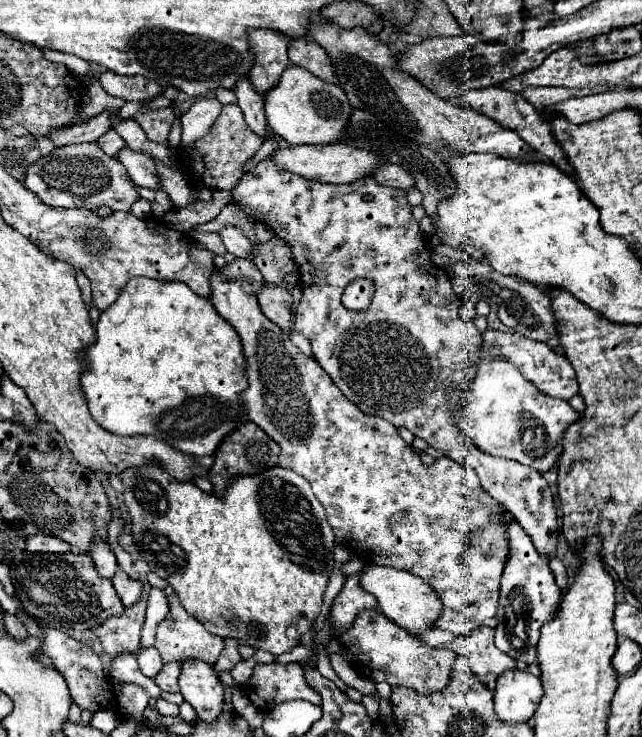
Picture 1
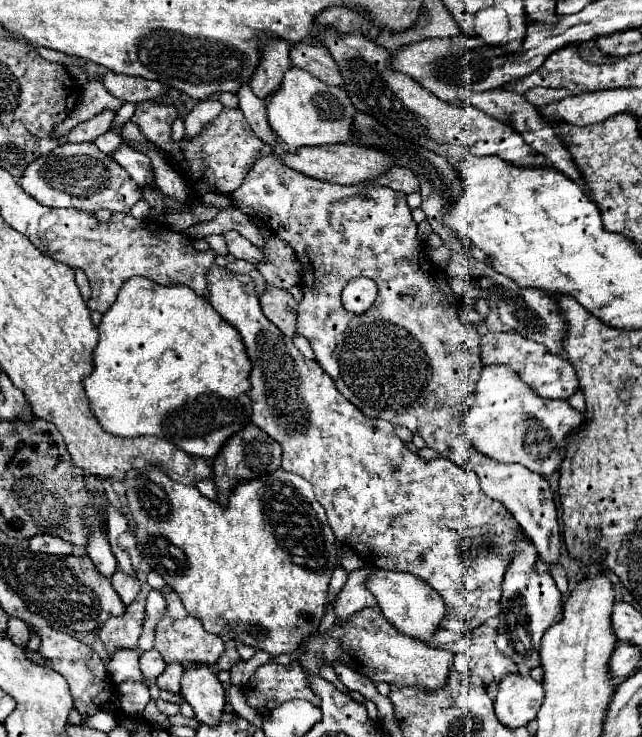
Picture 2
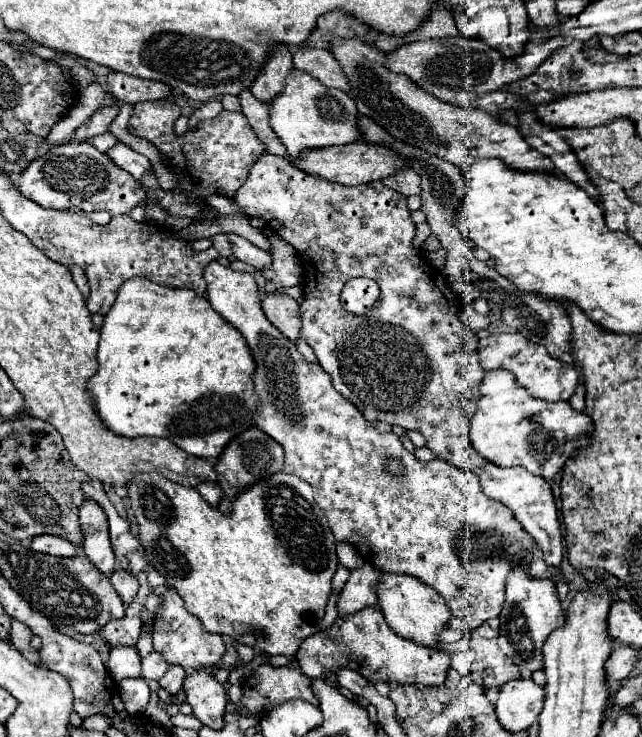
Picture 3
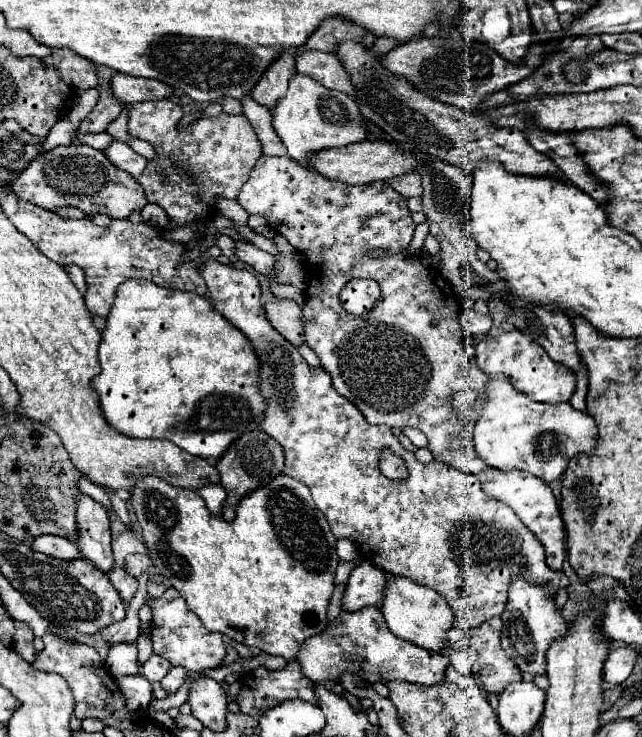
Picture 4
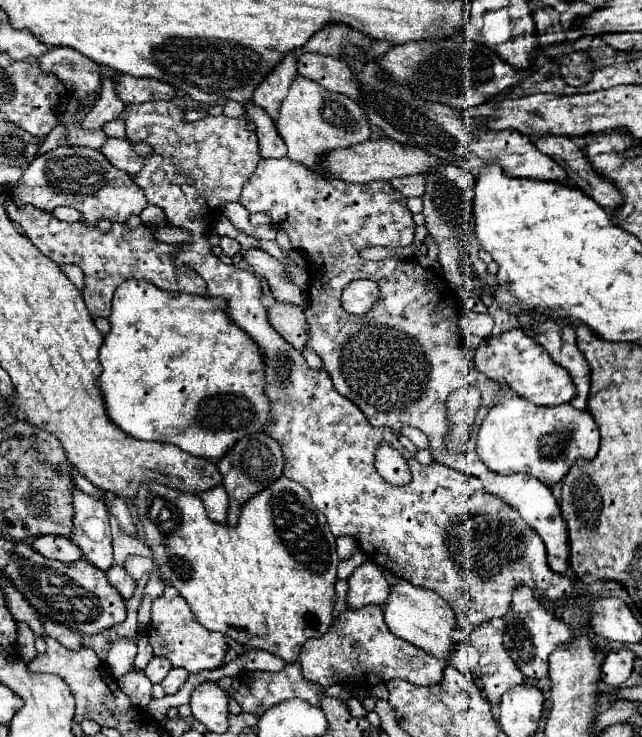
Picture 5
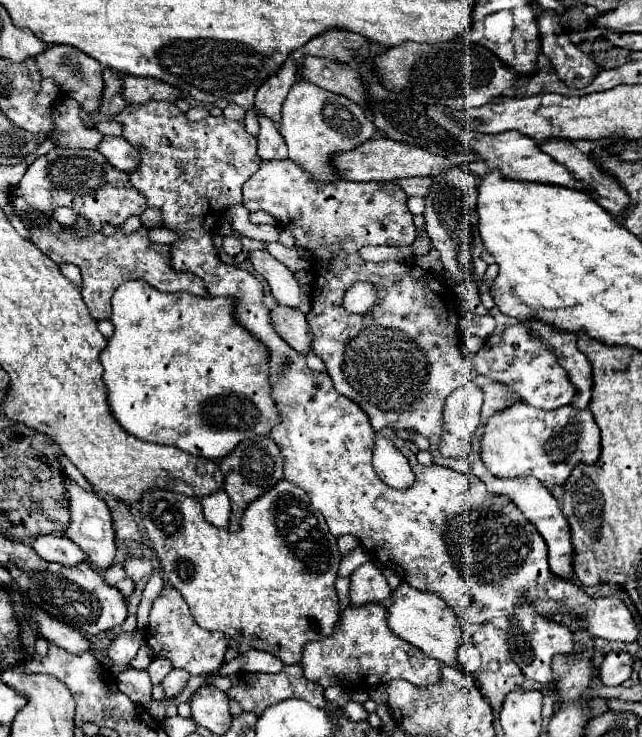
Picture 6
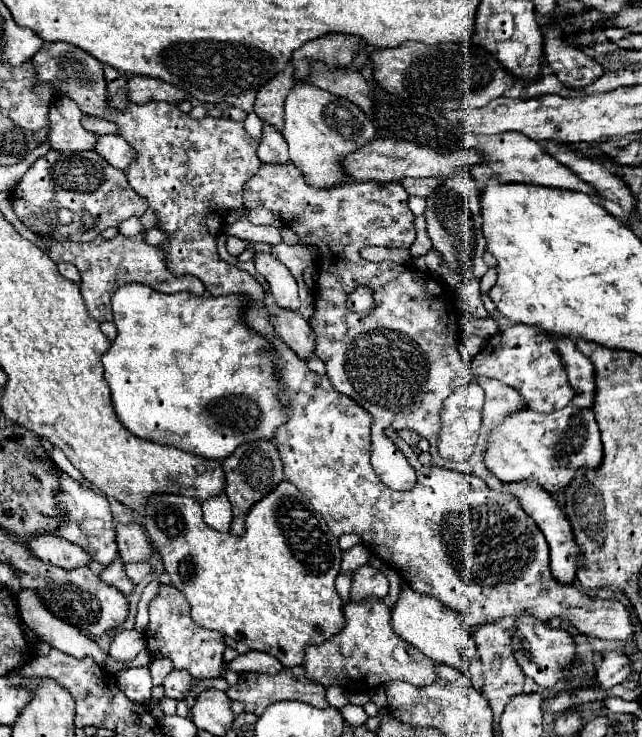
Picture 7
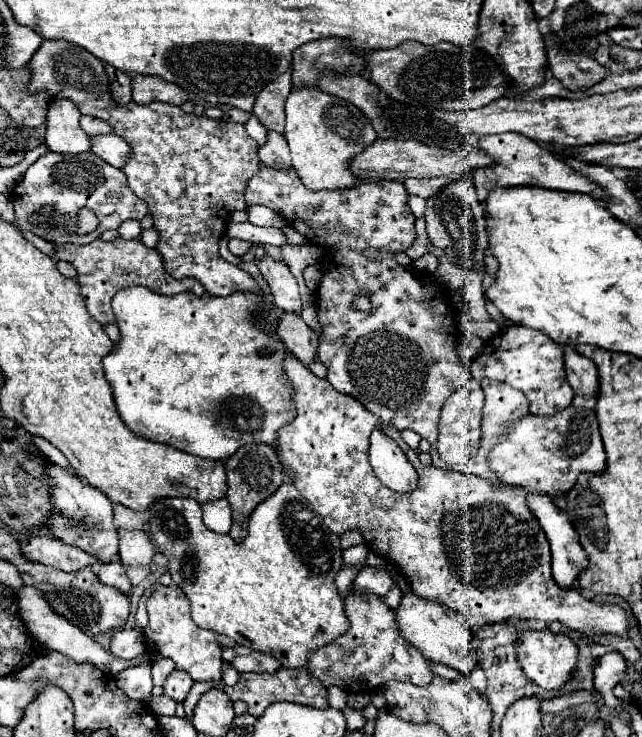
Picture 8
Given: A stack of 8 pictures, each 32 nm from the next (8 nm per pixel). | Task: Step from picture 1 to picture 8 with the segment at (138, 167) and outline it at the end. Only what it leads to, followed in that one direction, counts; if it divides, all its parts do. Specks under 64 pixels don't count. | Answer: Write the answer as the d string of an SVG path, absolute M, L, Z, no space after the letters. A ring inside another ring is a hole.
M112 132L92 136L92 152L114 168L122 168L126 164L126 158L130 158L130 146Z

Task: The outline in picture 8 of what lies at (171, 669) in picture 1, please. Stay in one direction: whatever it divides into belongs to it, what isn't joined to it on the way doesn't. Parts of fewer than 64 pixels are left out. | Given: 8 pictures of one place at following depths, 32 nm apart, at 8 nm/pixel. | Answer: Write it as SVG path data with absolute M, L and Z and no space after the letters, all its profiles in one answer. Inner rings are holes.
M174 670L172 676L166 678L166 682L164 682L164 696L172 698L174 702L184 702L192 686L194 686L194 680L190 680L190 676L186 676L186 672Z

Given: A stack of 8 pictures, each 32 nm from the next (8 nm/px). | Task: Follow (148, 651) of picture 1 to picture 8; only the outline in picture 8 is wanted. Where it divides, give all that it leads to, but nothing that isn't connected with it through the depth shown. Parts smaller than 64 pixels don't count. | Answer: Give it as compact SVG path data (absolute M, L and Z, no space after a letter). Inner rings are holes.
M162 658L158 662L152 664L152 680L154 680L154 686L162 686L164 680L170 676L170 672L174 670L174 662L168 660L168 658Z

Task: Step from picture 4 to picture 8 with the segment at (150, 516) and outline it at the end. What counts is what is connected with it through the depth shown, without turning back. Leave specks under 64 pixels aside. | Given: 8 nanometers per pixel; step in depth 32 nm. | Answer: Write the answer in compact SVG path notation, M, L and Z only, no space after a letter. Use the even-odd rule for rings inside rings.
M284 482L252 512L248 536L242 544L208 530L202 522L200 504L190 498L158 500L150 510L150 534L168 558L174 584L184 590L192 604L192 620L206 630L232 638L240 646L274 656L282 668L304 668L310 652L330 644L350 628L344 602L334 586L334 576L344 564L340 538L326 528L322 516L306 504L306 498L290 482Z

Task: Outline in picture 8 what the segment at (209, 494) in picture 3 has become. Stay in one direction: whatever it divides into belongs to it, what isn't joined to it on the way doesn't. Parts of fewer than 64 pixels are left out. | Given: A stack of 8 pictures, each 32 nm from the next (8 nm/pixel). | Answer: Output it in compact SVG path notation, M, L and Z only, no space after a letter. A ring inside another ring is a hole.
M226 498L202 504L202 512L204 512L206 528L210 528L212 532L218 532L218 534L228 534L230 532L232 513Z

